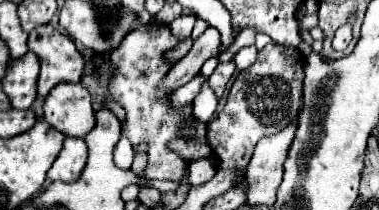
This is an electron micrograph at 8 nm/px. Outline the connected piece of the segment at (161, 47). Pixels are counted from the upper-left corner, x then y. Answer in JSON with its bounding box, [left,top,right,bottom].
[109,22,193,182]

